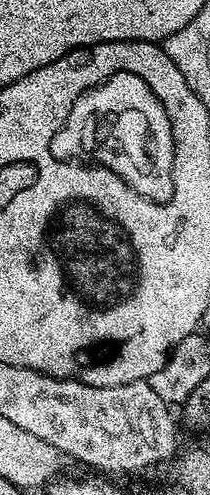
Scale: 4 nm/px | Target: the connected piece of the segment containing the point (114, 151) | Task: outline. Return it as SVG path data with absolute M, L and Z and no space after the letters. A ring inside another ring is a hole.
M117 68L117 72L105 72L97 84L89 84L89 88L81 88L77 96L73 96L73 104L69 104L69 112L65 112L65 120L61 120L59 130L53 132L53 152L57 156L83 156L91 154L117 172L121 172L127 180L133 182L143 194L151 198L165 200L171 190L175 190L173 172L178 168L179 156L171 134L169 109L166 101L157 98L157 88L141 76L141 72L129 72L129 68Z

